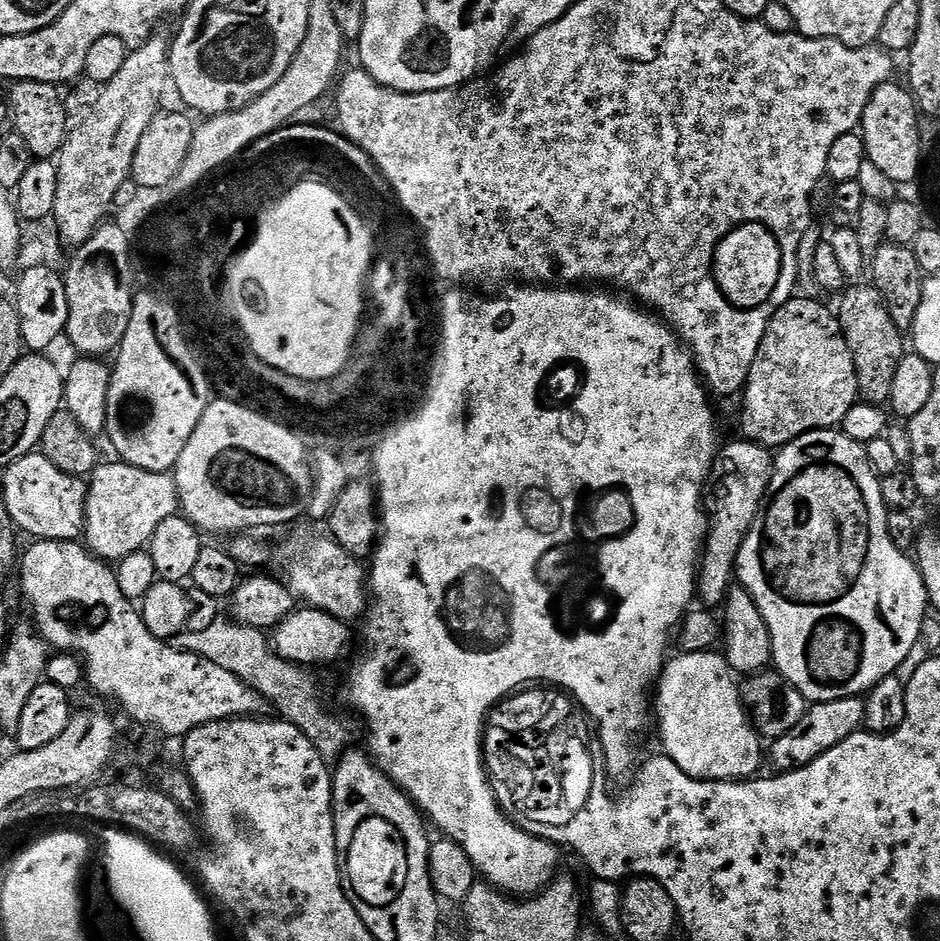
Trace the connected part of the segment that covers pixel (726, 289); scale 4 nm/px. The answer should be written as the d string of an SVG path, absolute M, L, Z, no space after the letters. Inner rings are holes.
M747 224L742 230L736 230L736 234L730 234L726 244L714 252L712 276L732 306L768 304L768 300L744 300L744 296L752 296L752 292L756 292L756 296L764 296L764 292L772 292L772 296L776 296L776 292L786 292L792 296L794 292L794 273L788 268L788 253L780 248L780 242L776 242L768 226ZM752 272L756 272L756 280L752 280ZM752 284L756 284L756 288L752 288Z

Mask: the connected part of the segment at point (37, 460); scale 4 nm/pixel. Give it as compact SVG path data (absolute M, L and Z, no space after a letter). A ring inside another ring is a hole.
M33 450L18 462L3 469L4 492L2 492L2 498L6 502L6 510L10 514L13 525L21 533L29 532L36 540L79 541L85 535L85 481L82 482L78 477L63 472L50 457L39 456L38 453L39 451Z

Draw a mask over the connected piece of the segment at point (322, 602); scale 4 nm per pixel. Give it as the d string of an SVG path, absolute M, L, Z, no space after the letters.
M300 528L290 533L281 542L280 549L275 549L274 560L280 563L279 575L283 583L307 607L328 612L345 622L353 622L363 614L368 604L368 596L364 593L364 564L348 553L332 534L324 532Z

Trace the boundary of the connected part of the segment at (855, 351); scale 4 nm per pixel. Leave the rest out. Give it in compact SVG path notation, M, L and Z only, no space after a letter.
M871 283L849 287L843 293L844 301L838 307L840 329L852 345L852 355L856 357L856 373L860 382L861 397L869 404L887 405L894 390L894 376L898 374L900 359L906 354L906 340L902 329L890 318L888 303Z

